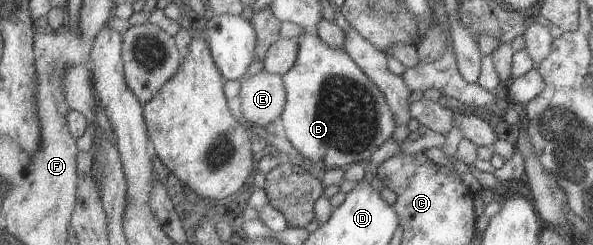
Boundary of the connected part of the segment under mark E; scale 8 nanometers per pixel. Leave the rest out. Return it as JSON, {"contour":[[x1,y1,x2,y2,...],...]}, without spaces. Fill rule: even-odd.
{"contour":[[262,69,240,81,244,117,262,128,281,120,287,105,285,79]]}

